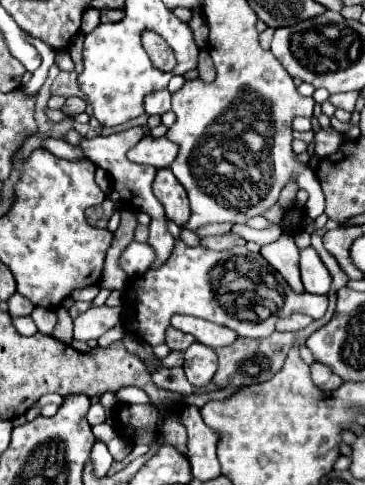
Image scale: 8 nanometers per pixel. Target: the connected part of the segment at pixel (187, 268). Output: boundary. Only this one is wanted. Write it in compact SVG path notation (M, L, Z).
M175 241L173 253L161 267L149 269L141 277L131 281L123 297L123 309L125 309L123 323L129 333L139 335L149 345L161 345L165 343L165 331L169 327L169 321L177 313L201 317L211 323L229 327L239 337L267 337L275 331L275 323L291 313L303 313L313 319L323 317L327 311L327 295L291 291L291 287L287 287L287 281L279 275L279 271L275 271L259 253L251 253L245 247L235 247L229 251L213 251L203 245L187 247L183 241Z

